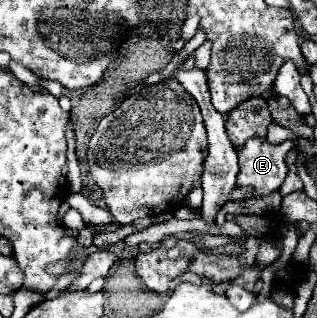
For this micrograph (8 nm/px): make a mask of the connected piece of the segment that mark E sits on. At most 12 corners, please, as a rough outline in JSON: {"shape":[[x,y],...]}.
{"shape":[[259,135],[237,147],[237,187],[275,193],[289,173],[291,141]]}

